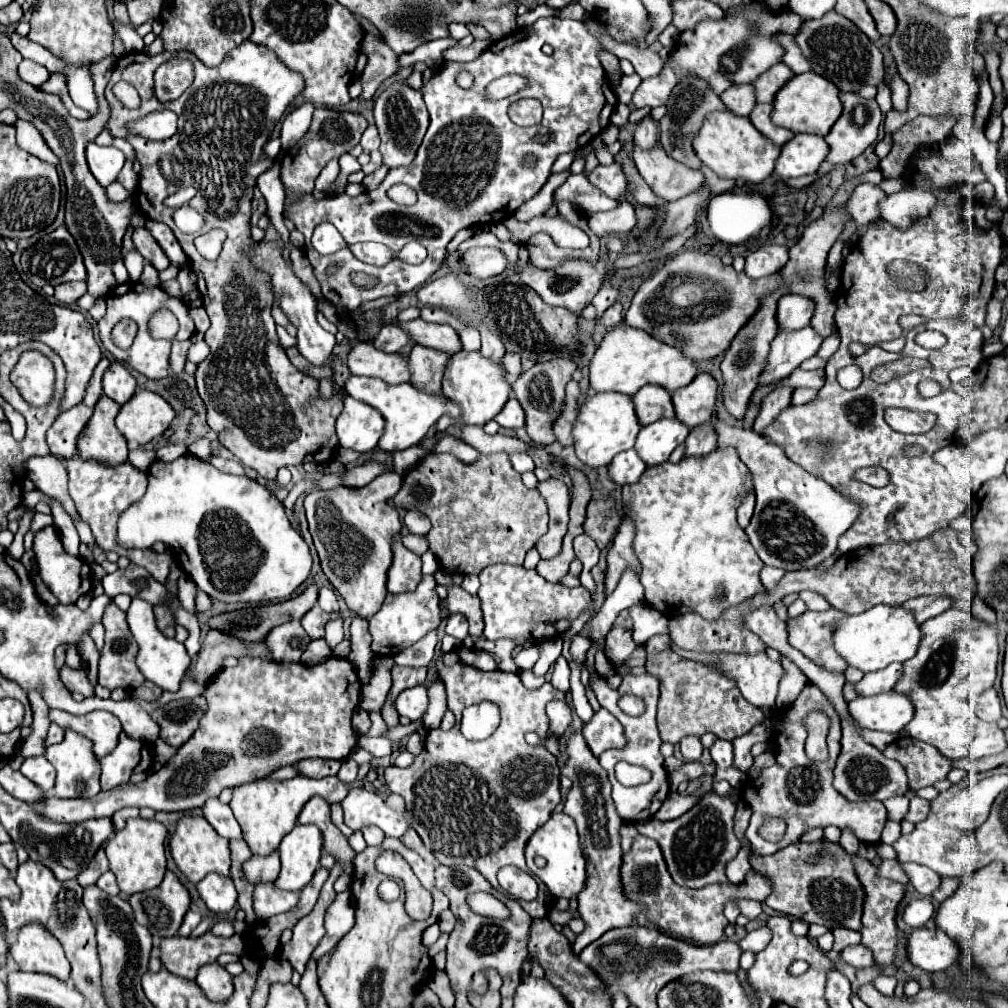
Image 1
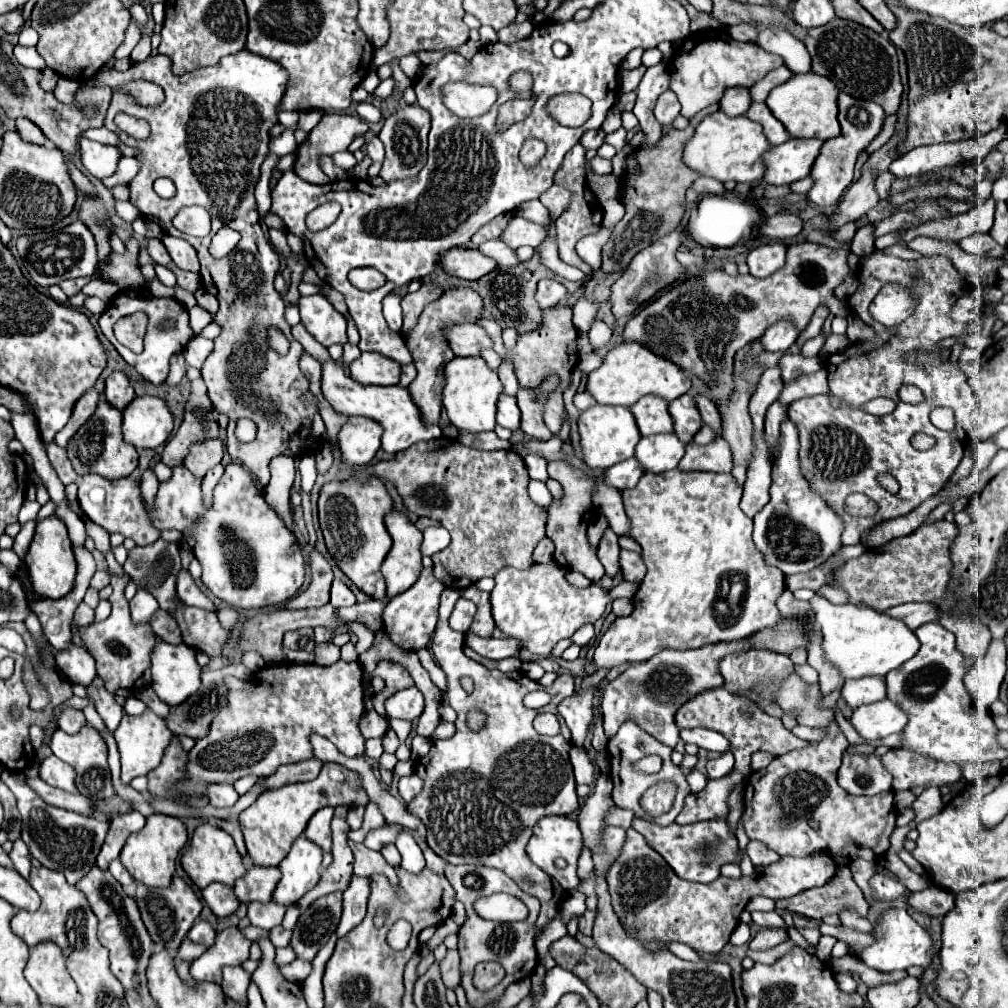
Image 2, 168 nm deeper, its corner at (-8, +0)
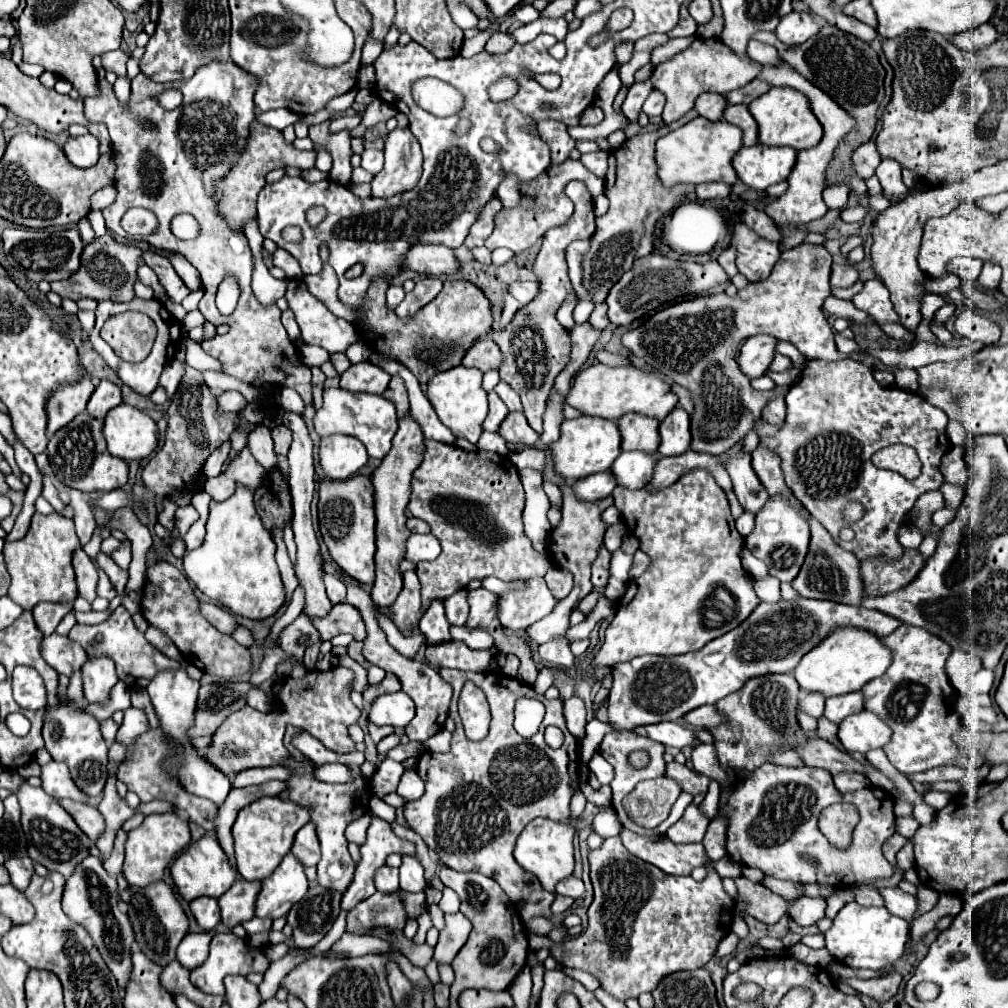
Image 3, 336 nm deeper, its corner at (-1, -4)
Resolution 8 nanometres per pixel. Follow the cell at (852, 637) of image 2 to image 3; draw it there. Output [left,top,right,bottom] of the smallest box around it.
[794,627,894,697]

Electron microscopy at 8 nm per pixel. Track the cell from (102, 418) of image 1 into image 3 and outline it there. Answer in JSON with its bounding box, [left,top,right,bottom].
[48,413,128,491]

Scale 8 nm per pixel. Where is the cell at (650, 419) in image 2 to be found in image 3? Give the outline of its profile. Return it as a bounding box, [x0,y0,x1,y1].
[618,413,660,451]

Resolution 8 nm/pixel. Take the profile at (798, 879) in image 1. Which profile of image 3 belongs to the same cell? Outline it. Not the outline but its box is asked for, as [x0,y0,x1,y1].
[733,876,790,925]

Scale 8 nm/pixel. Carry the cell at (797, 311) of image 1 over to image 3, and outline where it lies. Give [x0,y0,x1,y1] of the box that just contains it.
[738,335,776,379]

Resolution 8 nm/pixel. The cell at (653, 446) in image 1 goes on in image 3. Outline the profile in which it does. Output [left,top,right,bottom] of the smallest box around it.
[610,451,660,489]

